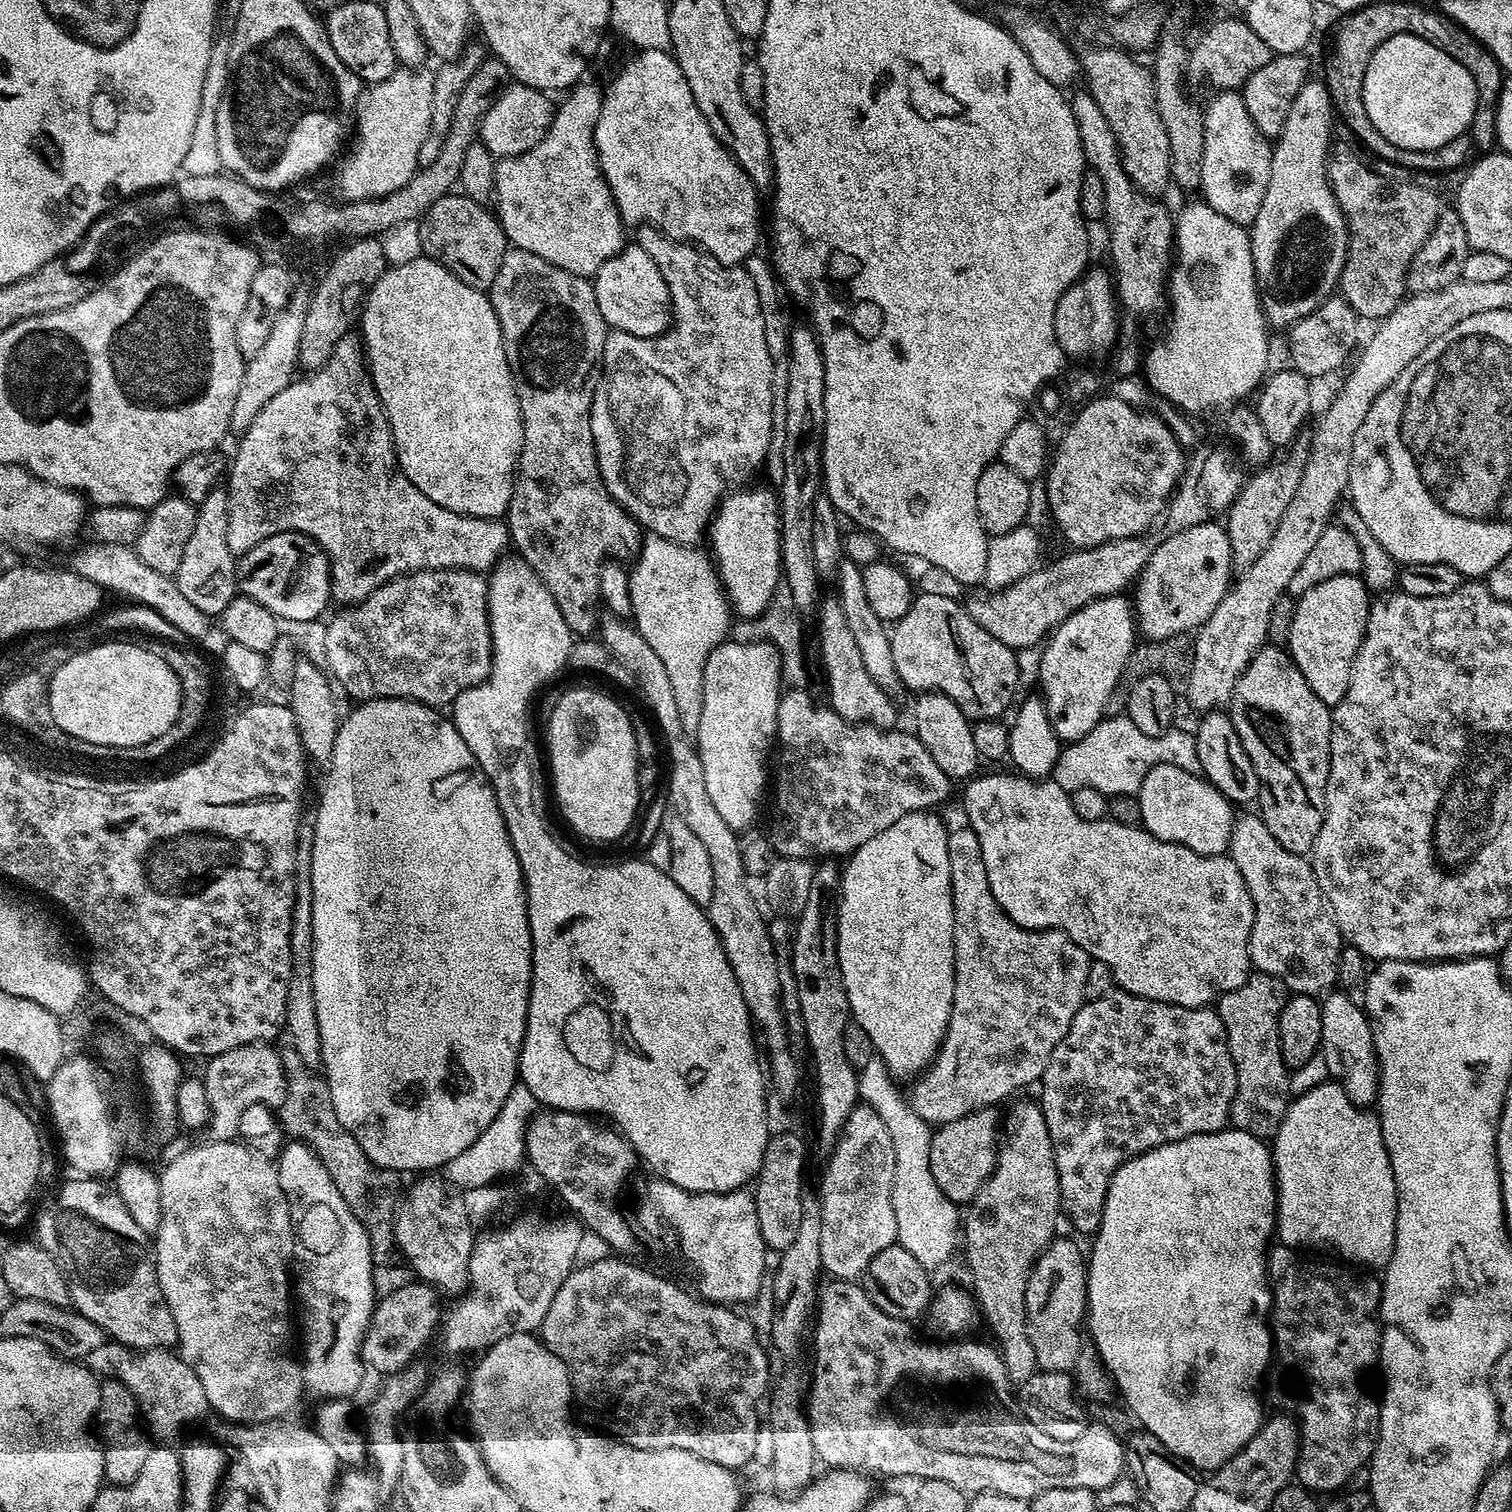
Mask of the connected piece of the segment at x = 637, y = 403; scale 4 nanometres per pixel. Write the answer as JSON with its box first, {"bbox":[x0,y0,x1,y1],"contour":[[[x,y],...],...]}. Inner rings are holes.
{"bbox":[592,224,775,546],"contour":[[[650,224],[639,225],[635,232],[635,243],[639,244],[642,250],[646,250],[650,258],[654,258],[658,270],[662,270],[662,278],[666,278],[666,286],[670,290],[672,299],[674,319],[671,328],[663,332],[661,336],[635,336],[615,330],[609,331],[604,343],[604,359],[596,381],[596,393],[592,403],[592,433],[596,447],[596,465],[600,468],[600,477],[606,490],[634,517],[641,529],[647,530],[651,535],[661,536],[679,544],[696,546],[701,543],[699,540],[703,536],[705,539],[721,500],[729,492],[745,487],[751,481],[748,479],[756,471],[760,472],[765,467],[772,426],[771,406],[775,366],[766,346],[766,326],[763,325],[754,278],[750,278],[750,274],[743,266],[718,262],[718,258],[714,258],[704,249],[696,247],[695,244],[672,240]]]}

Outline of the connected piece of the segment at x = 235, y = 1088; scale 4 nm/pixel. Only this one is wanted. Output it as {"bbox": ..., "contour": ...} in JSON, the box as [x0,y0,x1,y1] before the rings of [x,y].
{"bbox":[202,1043,287,1140],"contour":[[[271,1043],[247,1044],[234,1050],[211,1057],[202,1071],[206,1086],[206,1102],[210,1104],[210,1116],[206,1132],[212,1140],[236,1140],[238,1122],[242,1110],[255,1104],[265,1104],[273,1110],[280,1110],[287,1096],[287,1078],[284,1076],[280,1052]]]}

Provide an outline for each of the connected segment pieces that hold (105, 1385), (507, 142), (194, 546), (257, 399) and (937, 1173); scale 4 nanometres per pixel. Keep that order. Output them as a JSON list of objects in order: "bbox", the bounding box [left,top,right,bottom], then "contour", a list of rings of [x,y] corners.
[{"bbox":[95,1378,153,1486],"contour":[[[108,1378],[101,1383],[95,1423],[100,1424],[99,1439],[104,1449],[105,1481],[112,1486],[134,1482],[134,1478],[142,1472],[142,1465],[146,1463],[146,1458],[152,1453],[153,1445],[148,1444],[149,1437],[142,1431],[140,1405],[121,1380]]]},{"bbox":[478,83,554,158],"contour":[[[511,83],[504,93],[486,110],[480,123],[478,140],[490,150],[490,154],[497,158],[517,156],[542,142],[546,130],[550,130],[554,115],[554,100],[547,92],[538,88],[531,88],[525,84]]]},{"bbox":[174,486,238,618],"contour":[[[218,486],[213,492],[206,494],[206,498],[197,507],[194,534],[190,534],[190,542],[186,542],[186,550],[182,553],[182,566],[178,566],[174,577],[183,596],[210,618],[219,617],[238,594],[236,586],[238,560],[230,550],[230,542],[226,542],[227,521],[228,494],[223,487]]]},{"bbox":[230,291,309,434],"contour":[[[293,291],[288,297],[288,304],[280,312],[271,317],[272,325],[268,331],[266,342],[262,342],[262,350],[258,354],[247,357],[242,374],[242,386],[238,386],[238,398],[234,398],[234,410],[230,410],[230,429],[233,433],[242,434],[258,418],[262,406],[270,402],[270,398],[282,394],[286,386],[290,386],[298,372],[298,342],[302,342],[302,325],[306,323],[309,293]]]},{"bbox":[930,1108,998,1206],"contour":[[[979,1108],[949,1124],[939,1125],[930,1142],[930,1174],[938,1182],[938,1190],[958,1206],[967,1205],[978,1194],[996,1168],[998,1151],[997,1109]]]}]

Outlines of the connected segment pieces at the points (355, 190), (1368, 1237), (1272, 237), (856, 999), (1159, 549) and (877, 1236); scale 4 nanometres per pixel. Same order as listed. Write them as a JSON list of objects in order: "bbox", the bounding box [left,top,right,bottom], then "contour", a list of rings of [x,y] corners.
[{"bbox":[336,67,434,201],"contour":[[[397,67],[390,78],[371,85],[361,95],[358,107],[354,113],[354,139],[347,149],[346,155],[339,161],[340,173],[336,180],[340,183],[341,201],[373,200],[383,198],[386,194],[394,194],[394,190],[402,190],[406,182],[421,167],[420,151],[422,142],[432,133],[432,103],[434,102],[434,75],[431,71],[424,72],[423,67]]]},{"bbox":[1271,1083,1396,1270],"contour":[[[1327,1083],[1306,1089],[1297,1100],[1295,1097],[1276,1135],[1271,1137],[1272,1167],[1276,1169],[1275,1235],[1279,1243],[1293,1250],[1329,1248],[1341,1256],[1337,1256],[1341,1261],[1356,1266],[1369,1264],[1376,1268],[1372,1270],[1382,1270],[1390,1262],[1394,1250],[1396,1183],[1382,1138],[1380,1117],[1368,1108],[1357,1108],[1340,1084]]]},{"bbox":[1250,78,1348,329],"contour":[[[1309,78],[1292,99],[1284,128],[1275,141],[1266,198],[1262,198],[1258,218],[1250,226],[1260,304],[1273,329],[1291,328],[1333,295],[1348,257],[1348,221],[1328,181],[1332,120],[1328,87],[1323,79]]]},{"bbox":[834,811,954,1077],"contour":[[[935,811],[911,812],[906,818],[898,818],[894,826],[882,830],[882,834],[874,834],[870,842],[866,842],[861,848],[847,857],[843,865],[842,875],[838,887],[840,894],[840,909],[836,912],[836,933],[834,939],[838,946],[838,962],[842,970],[842,982],[846,986],[846,994],[850,1002],[851,1019],[866,1034],[870,1034],[870,1042],[874,1042],[876,1056],[884,1061],[893,1077],[912,1076],[923,1073],[931,1064],[937,1052],[940,1051],[940,1043],[950,1022],[952,1003],[954,1002],[954,902],[952,901],[952,887],[950,886],[950,850],[948,849],[949,829],[944,828],[942,821],[936,817]]]},{"bbox":[1134,523,1234,642],"contour":[[[1223,523],[1190,526],[1165,537],[1157,543],[1134,584],[1134,619],[1139,635],[1148,642],[1166,642],[1171,636],[1199,629],[1218,610],[1218,602],[1234,580],[1230,538]]]},{"bbox":[818,1102,897,1280],"contour":[[[863,1102],[857,1103],[845,1118],[844,1127],[836,1139],[836,1149],[827,1157],[826,1164],[828,1169],[824,1172],[824,1181],[820,1184],[820,1192],[818,1191],[822,1214],[822,1269],[829,1277],[837,1280],[856,1280],[867,1273],[874,1254],[882,1254],[886,1246],[897,1243],[892,1209],[894,1138],[890,1138],[886,1122],[878,1118],[878,1110]]]}]

